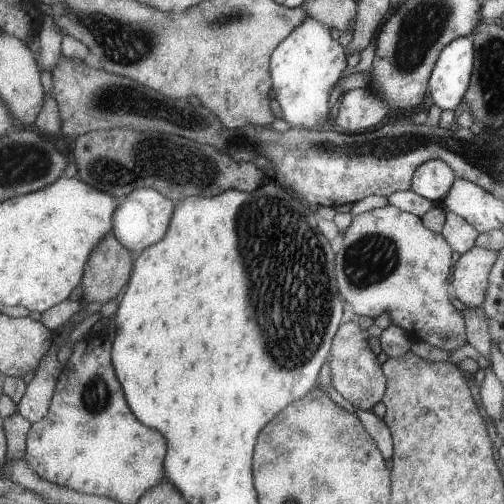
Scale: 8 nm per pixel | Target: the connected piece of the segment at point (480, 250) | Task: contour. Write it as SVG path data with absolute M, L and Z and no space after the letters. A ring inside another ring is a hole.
M472 247L458 257L454 266L454 296L468 308L480 307L485 302L489 278L499 251L486 247Z

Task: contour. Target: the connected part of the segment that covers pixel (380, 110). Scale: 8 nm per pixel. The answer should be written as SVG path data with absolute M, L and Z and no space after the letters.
M372 88L350 89L342 95L336 126L352 135L372 131L390 112L389 104Z

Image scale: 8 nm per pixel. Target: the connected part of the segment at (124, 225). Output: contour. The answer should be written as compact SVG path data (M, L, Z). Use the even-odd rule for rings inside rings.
M146 187L133 190L128 197L121 200L115 214L114 232L122 242L122 246L134 252L140 252L165 237L174 211L174 202L172 199L164 198L161 191Z

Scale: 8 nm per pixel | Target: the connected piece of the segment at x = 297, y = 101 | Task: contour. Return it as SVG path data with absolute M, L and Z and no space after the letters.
M306 17L280 45L274 49L270 60L276 100L282 107L290 127L309 129L328 118L328 96L346 68L346 53L332 36L330 28L312 17Z

